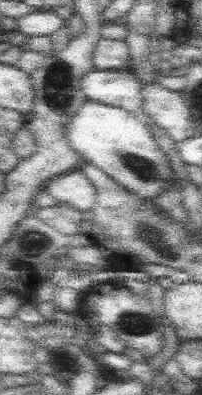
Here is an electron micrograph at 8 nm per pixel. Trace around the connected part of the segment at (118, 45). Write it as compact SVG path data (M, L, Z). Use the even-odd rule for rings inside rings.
M101 39L97 43L94 55L97 69L121 69L130 66L131 53L126 40Z

